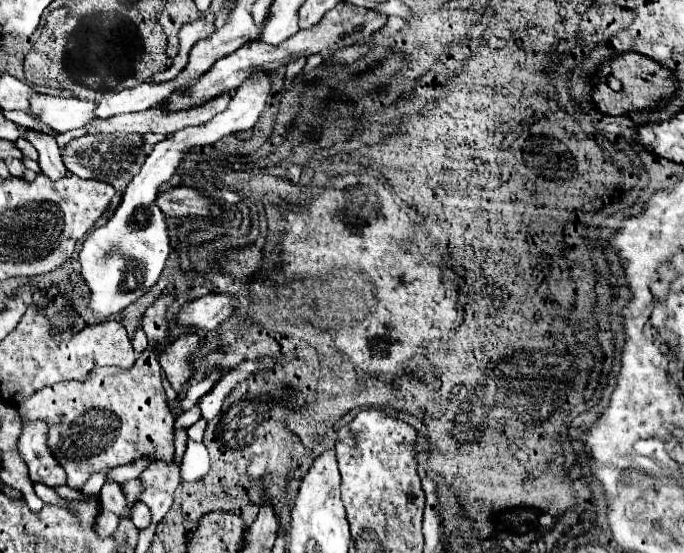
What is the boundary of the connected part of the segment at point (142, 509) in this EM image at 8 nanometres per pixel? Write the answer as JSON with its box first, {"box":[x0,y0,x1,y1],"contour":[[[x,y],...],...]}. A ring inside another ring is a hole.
{"box":[131,502,152,531],"contour":[[[143,502],[135,505],[131,514],[131,520],[139,531],[148,527],[152,522],[150,510]]]}

